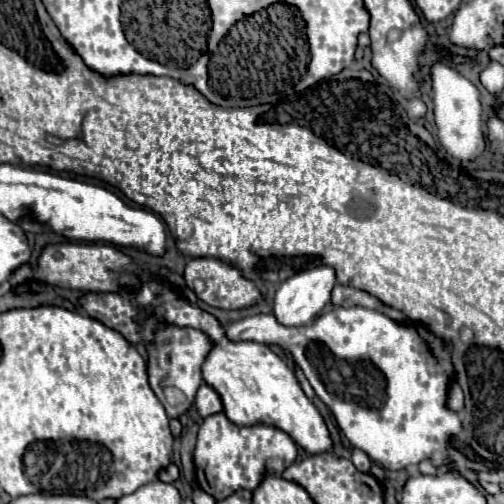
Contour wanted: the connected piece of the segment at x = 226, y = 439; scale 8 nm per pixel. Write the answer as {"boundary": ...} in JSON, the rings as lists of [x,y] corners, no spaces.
{"boundary":[[[224,413],[206,417],[194,449],[194,467],[196,481],[202,491],[212,495],[216,501],[230,497],[236,491],[254,491],[266,469],[272,469],[276,475],[282,475],[296,459],[298,445],[294,439],[274,425],[234,425],[226,419]]]}

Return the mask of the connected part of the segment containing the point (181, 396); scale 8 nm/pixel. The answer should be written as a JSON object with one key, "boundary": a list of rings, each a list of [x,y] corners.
{"boundary":[[[162,327],[156,333],[156,339],[148,351],[148,381],[160,403],[164,405],[170,419],[180,417],[194,403],[194,395],[202,385],[202,361],[210,351],[210,341],[198,329],[178,329],[178,327]]]}

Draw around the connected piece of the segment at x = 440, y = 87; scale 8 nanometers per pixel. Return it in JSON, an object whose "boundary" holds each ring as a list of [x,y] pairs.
{"boundary":[[[438,61],[430,69],[432,91],[434,91],[434,121],[438,127],[438,139],[444,149],[462,161],[474,159],[484,151],[484,131],[482,131],[482,105],[480,91],[454,67]]]}

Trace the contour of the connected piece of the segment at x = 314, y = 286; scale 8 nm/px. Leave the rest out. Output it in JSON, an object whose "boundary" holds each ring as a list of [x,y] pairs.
{"boundary":[[[320,265],[320,267],[306,269],[306,271],[300,271],[300,273],[288,277],[286,281],[280,283],[276,297],[274,297],[276,319],[288,327],[290,325],[298,327],[298,325],[310,323],[310,319],[314,319],[324,309],[324,305],[330,301],[334,285],[336,285],[336,271],[330,265]]]}

